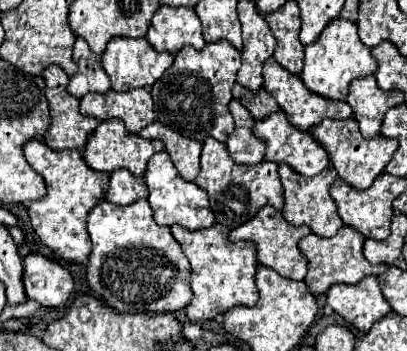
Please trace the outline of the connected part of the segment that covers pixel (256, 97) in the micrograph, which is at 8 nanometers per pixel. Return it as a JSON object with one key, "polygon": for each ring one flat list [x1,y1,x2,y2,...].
{"polygon":[[234,84,232,96,234,96,238,102,242,102,242,106,252,114,254,120,264,120,264,118,270,116,272,112,278,112,276,100,274,100,266,90,260,90,258,94,252,94,250,90,244,90,244,86]]}

